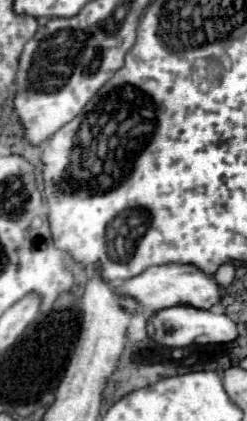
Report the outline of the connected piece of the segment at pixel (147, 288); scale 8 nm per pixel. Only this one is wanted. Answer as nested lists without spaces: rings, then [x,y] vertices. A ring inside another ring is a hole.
[[[193,265],[151,267],[145,273],[127,279],[119,287],[115,287],[115,291],[123,293],[123,297],[135,297],[139,301],[139,309],[147,311],[149,315],[159,309],[169,309],[175,305],[195,305],[195,309],[211,309],[221,297],[221,289],[215,283],[215,279],[209,279],[203,271],[199,271]]]

